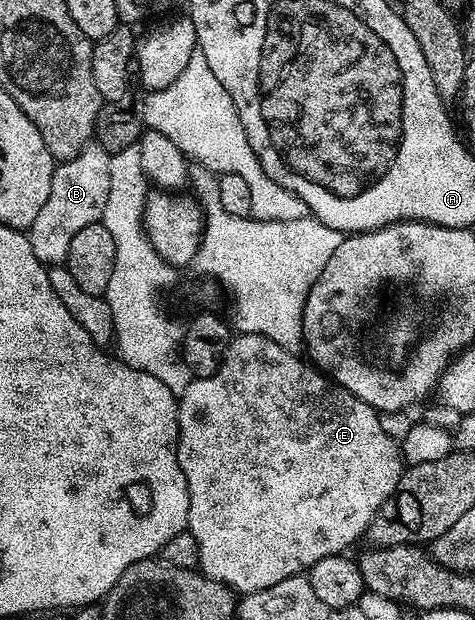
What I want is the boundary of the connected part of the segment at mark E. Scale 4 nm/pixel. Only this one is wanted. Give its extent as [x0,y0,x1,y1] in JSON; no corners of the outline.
[177,333,403,594]

